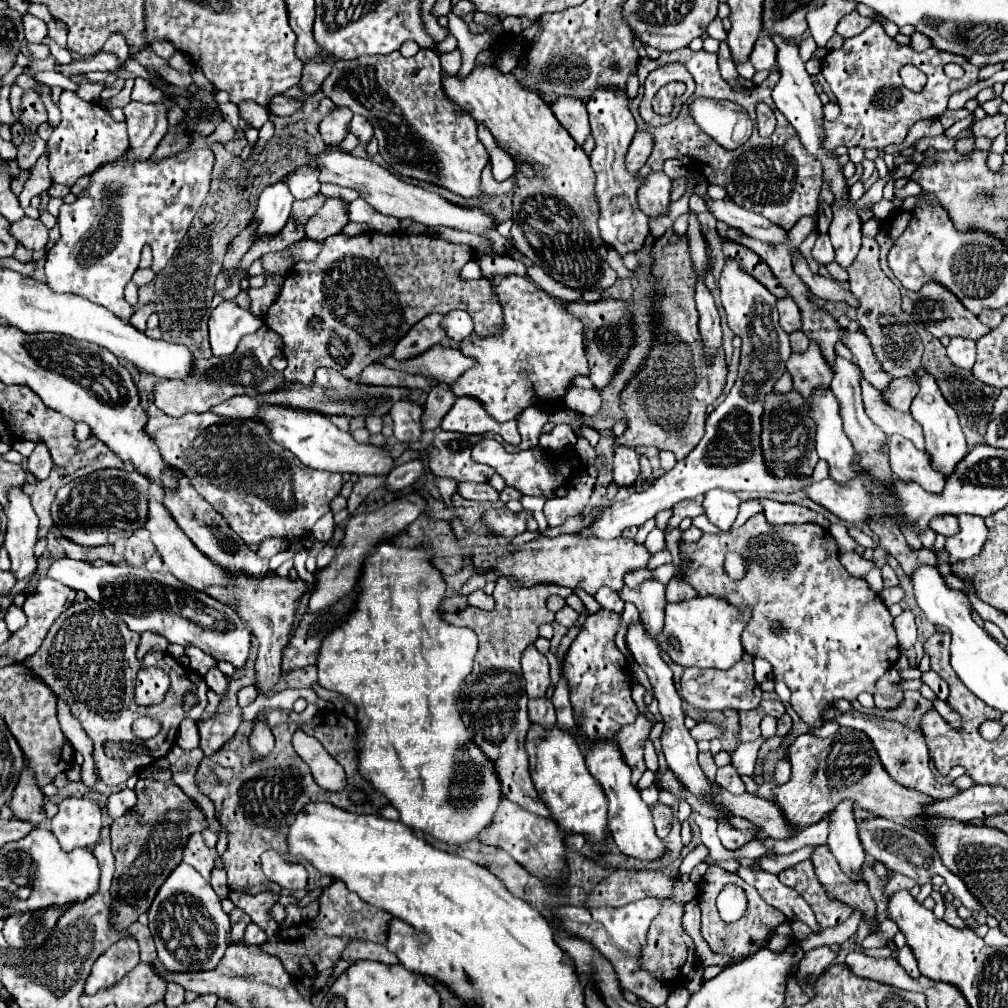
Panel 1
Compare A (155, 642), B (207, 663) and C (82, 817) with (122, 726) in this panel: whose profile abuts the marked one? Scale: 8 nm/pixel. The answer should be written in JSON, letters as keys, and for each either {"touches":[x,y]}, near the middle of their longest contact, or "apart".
{"A":{"touches":[156,651]},"B":{"touches":[196,673]},"C":"apart"}

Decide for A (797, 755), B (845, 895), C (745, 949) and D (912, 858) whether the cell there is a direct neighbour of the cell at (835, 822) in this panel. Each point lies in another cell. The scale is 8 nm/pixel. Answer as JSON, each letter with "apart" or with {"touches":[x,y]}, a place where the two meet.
{"A":{"touches":[838,803]},"B":{"touches":[841,869]},"C":"apart","D":{"touches":[859,839]}}

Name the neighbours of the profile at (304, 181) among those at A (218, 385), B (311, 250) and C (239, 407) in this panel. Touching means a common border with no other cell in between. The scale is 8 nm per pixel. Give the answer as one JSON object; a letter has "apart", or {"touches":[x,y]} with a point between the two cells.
{"A":"apart","B":"apart","C":"apart"}

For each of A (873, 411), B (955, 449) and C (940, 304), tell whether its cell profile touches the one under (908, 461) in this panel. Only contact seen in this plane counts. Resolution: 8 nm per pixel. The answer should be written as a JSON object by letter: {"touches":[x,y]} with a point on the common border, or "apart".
{"A":{"touches":[907,439]},"B":{"touches":[932,466]},"C":"apart"}

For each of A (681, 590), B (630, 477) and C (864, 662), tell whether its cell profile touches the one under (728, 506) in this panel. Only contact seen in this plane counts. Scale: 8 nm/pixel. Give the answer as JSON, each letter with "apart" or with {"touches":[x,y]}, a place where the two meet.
{"A":"apart","B":"apart","C":{"touches":[727,531]}}

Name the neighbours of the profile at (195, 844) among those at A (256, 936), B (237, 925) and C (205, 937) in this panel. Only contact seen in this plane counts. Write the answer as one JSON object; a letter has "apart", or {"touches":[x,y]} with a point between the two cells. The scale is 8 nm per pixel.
{"A":"apart","B":"apart","C":{"touches":[196,871]}}

